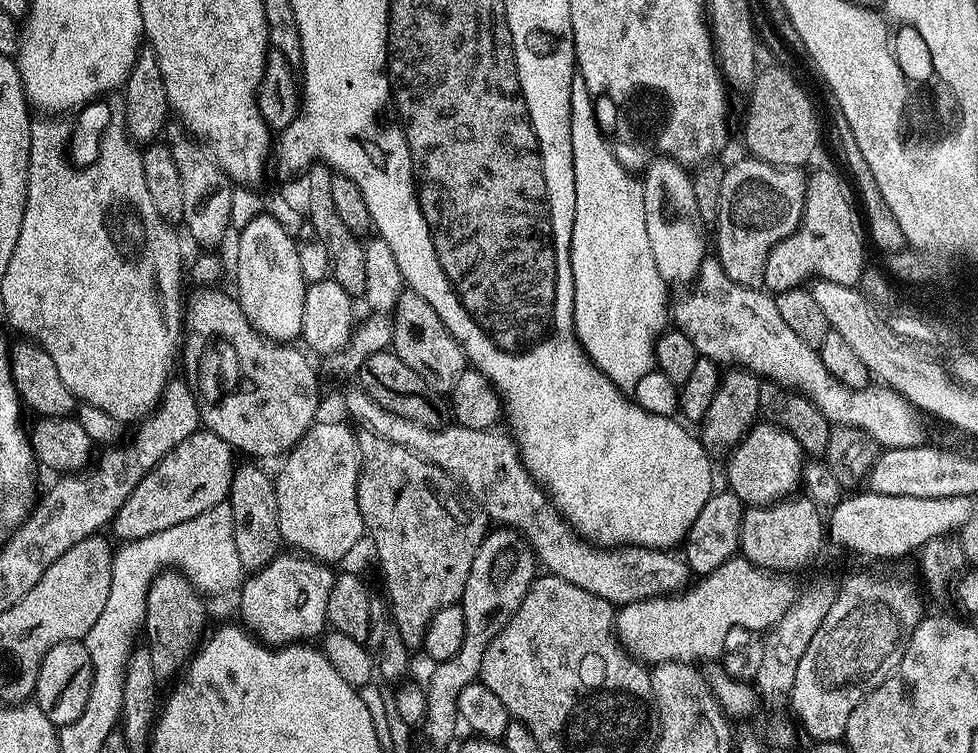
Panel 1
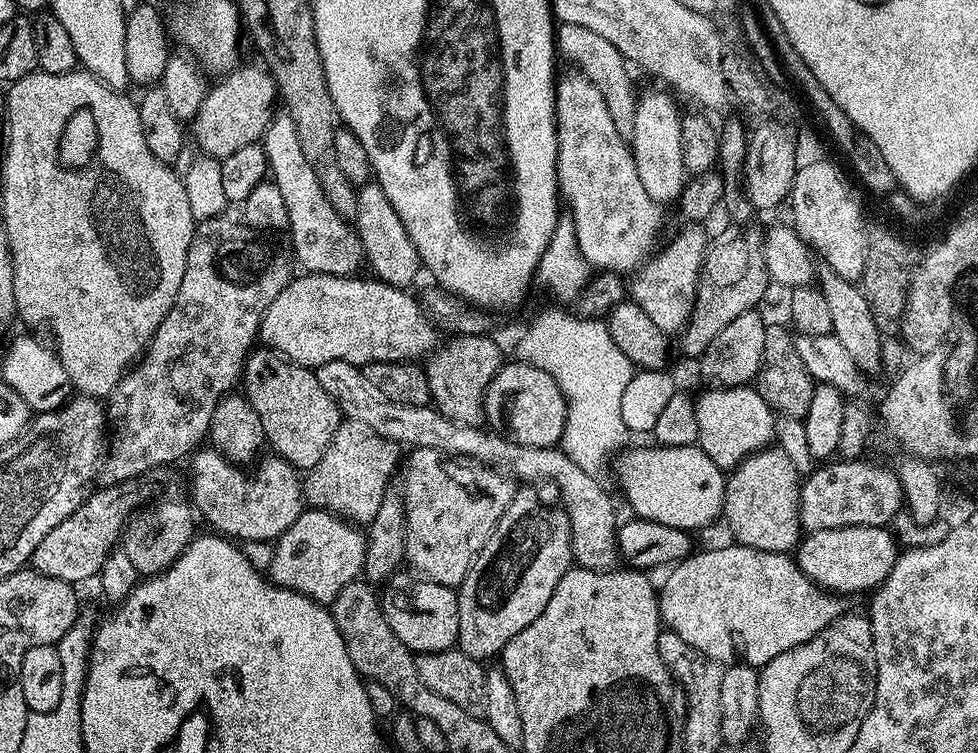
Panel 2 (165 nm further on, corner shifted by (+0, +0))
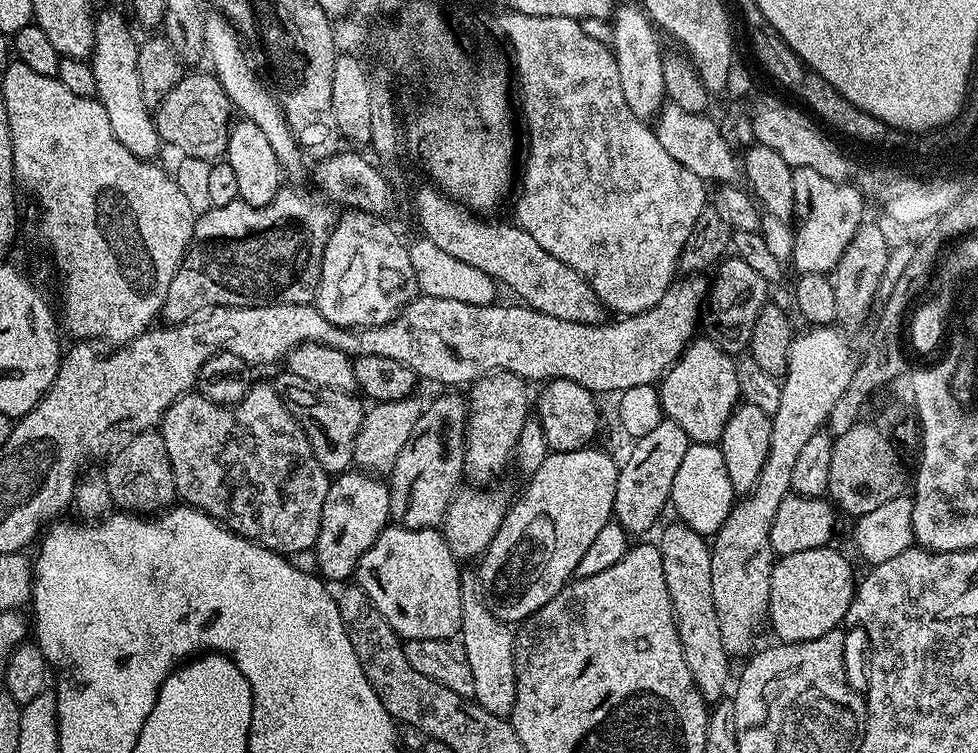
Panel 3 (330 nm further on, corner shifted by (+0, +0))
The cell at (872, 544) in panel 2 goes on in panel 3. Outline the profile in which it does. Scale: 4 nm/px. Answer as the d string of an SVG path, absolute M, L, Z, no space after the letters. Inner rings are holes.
M832 547L798 550L798 554L779 557L773 563L767 619L772 620L777 641L797 644L822 638L845 623L858 580L852 577L851 562Z

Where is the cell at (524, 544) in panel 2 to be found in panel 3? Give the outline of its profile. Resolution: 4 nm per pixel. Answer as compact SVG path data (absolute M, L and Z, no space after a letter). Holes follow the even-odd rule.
M597 446L579 448L569 452L549 451L536 472L527 477L524 493L509 507L498 534L484 551L478 567L478 587L484 598L484 605L509 626L519 625L527 616L532 616L554 594L564 589L573 579L578 561L590 547L590 542L613 519L612 503L620 473L617 461L612 461L608 452Z

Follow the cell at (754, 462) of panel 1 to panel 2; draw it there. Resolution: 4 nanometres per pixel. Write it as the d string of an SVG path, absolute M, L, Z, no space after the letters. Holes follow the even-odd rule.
M755 387L707 389L695 397L698 414L698 438L696 444L708 455L710 462L722 470L739 466L747 456L762 452L776 438L777 413L762 398Z

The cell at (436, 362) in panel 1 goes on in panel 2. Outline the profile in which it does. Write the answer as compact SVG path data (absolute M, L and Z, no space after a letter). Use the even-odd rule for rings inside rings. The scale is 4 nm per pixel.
M453 335L449 344L441 343L426 360L428 395L437 412L471 428L485 423L484 395L494 374L505 363L497 342L491 336Z

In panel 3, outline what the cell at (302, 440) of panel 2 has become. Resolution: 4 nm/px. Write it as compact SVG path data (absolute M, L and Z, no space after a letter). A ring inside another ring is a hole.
M284 370L277 380L274 380L276 393L282 398L286 410L294 414L294 418L308 435L318 462L330 474L349 471L353 467L352 443L356 441L358 430L362 426L365 405L355 400L355 395L347 392L335 392L322 386L314 386L298 374Z

